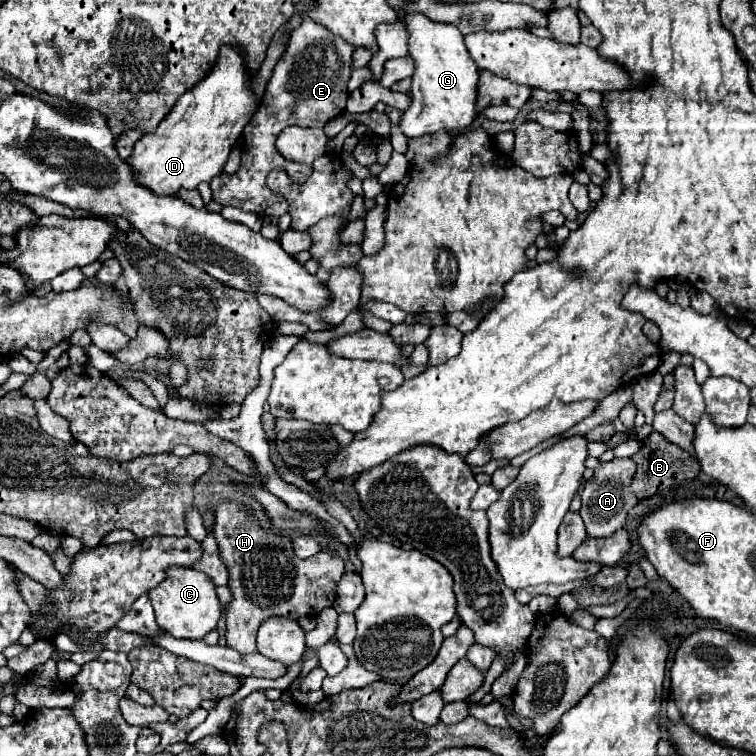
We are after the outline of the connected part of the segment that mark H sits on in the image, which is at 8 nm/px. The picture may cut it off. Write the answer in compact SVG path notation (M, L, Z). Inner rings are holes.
M220 501L216 507L216 523L214 523L214 537L218 549L222 553L222 561L230 569L228 587L232 591L232 601L226 605L226 641L228 647L240 653L254 653L256 651L256 633L262 621L268 617L288 617L300 619L304 615L318 615L326 607L332 607L336 601L336 585L344 573L344 559L334 551L320 551L310 559L300 559L294 553L292 541L288 537L270 533L262 529L256 517L248 511L248 507L240 501Z

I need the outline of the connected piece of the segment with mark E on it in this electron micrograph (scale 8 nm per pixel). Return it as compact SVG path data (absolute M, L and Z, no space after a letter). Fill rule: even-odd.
M310 17L302 19L300 27L296 27L288 37L286 51L274 67L258 113L254 113L252 121L248 121L246 129L242 131L244 145L240 171L234 175L222 173L210 181L214 201L224 207L230 205L248 213L256 213L260 217L280 217L288 211L288 203L280 195L270 193L270 189L266 187L266 175L272 169L282 167L294 181L306 181L312 173L312 165L288 163L274 147L276 137L278 133L282 133L284 127L324 127L330 119L344 113L348 99L346 85L352 73L352 51L354 45L346 45L342 37L334 37L334 33L322 29L322 25L318 25ZM284 109L290 111L286 119L278 115Z

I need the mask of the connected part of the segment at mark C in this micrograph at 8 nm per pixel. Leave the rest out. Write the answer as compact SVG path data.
M172 567L166 571L166 579L146 593L152 601L158 627L180 639L202 639L216 629L222 607L216 597L214 583L202 575L202 571L190 567Z

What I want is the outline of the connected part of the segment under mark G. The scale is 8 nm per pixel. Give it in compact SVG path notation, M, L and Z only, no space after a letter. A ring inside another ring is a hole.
M406 13L404 21L410 31L410 55L416 63L412 77L412 105L404 111L400 127L406 137L422 137L438 131L464 131L478 117L478 67L472 61L462 33L448 23L436 23L422 13Z

